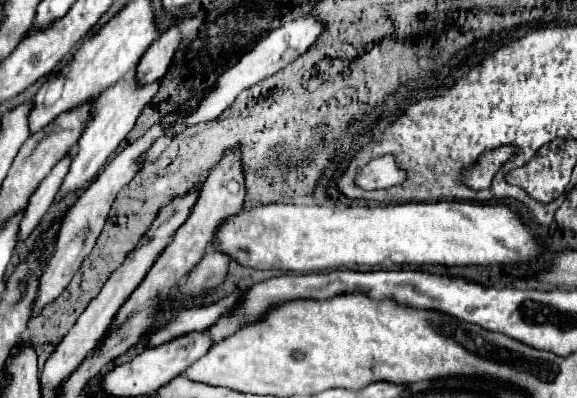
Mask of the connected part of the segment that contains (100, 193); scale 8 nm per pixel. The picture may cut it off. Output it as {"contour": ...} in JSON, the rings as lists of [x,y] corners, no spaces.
{"contour":[[[166,115],[162,117],[156,125],[152,125],[148,129],[148,133],[144,137],[140,137],[138,141],[134,141],[132,145],[128,145],[126,149],[122,149],[104,169],[102,173],[94,179],[94,183],[80,195],[80,199],[76,201],[76,205],[62,217],[60,221],[60,231],[58,231],[58,239],[56,239],[56,251],[52,255],[52,259],[48,259],[48,265],[40,277],[40,283],[38,283],[38,297],[34,301],[34,315],[38,315],[40,309],[44,309],[48,303],[52,303],[52,299],[56,299],[64,287],[68,287],[72,275],[76,275],[76,271],[80,269],[80,263],[86,259],[86,255],[92,251],[102,227],[104,227],[104,221],[108,217],[108,211],[112,207],[112,201],[114,197],[118,195],[118,191],[136,175],[138,171],[138,159],[140,155],[154,143],[154,139],[158,139],[162,135],[162,127],[170,125],[172,123],[172,115]]]}

